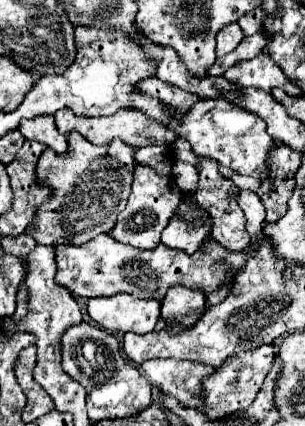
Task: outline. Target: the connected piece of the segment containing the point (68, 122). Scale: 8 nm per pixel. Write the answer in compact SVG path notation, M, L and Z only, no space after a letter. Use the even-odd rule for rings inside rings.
M63 107L55 113L55 125L59 129L59 133L69 135L71 131L81 133L85 139L91 139L95 145L107 145L113 139L121 139L127 145L133 145L135 149L141 147L149 147L149 145L173 145L177 139L177 129L181 127L181 117L173 117L173 121L169 125L161 125L155 119L149 119L147 115L143 115L139 109L127 107L127 109L119 109L115 115L109 117L77 117L71 109Z

